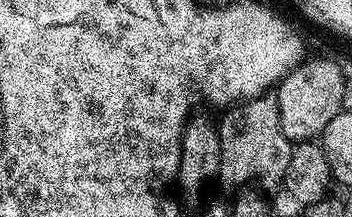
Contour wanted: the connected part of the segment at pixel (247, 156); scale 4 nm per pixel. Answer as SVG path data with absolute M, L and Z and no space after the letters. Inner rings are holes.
M272 95L249 97L223 110L224 118L218 121L220 135L220 167L218 181L224 185L248 187L252 181L283 182L284 172L290 163L293 142L282 135L276 98Z

